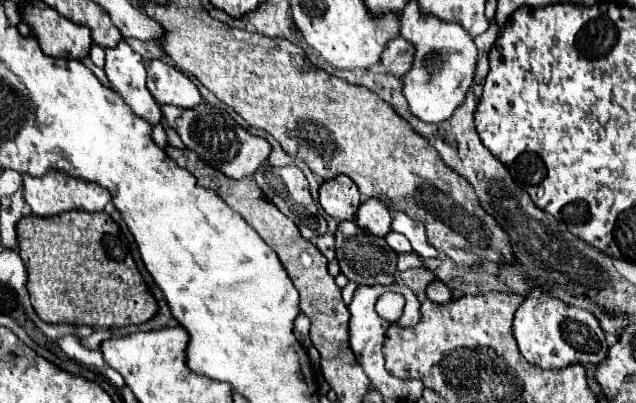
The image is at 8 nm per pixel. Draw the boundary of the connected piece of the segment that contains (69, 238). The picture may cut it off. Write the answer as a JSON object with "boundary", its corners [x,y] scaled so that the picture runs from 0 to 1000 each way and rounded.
{"boundary":[[[108,521],[80,541],[49,531],[27,556],[27,591],[33,640],[46,675],[42,720],[49,734],[49,754],[68,799],[102,799],[115,809],[140,809],[137,799],[162,799],[168,809],[153,814],[184,814],[184,804],[225,804],[247,779],[250,759],[215,670],[215,655],[200,615],[200,596],[190,581],[187,556],[178,551],[168,526]]]}

